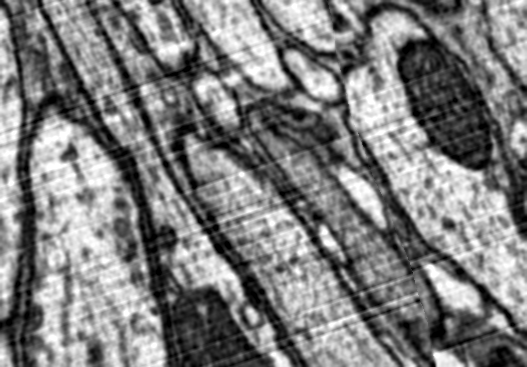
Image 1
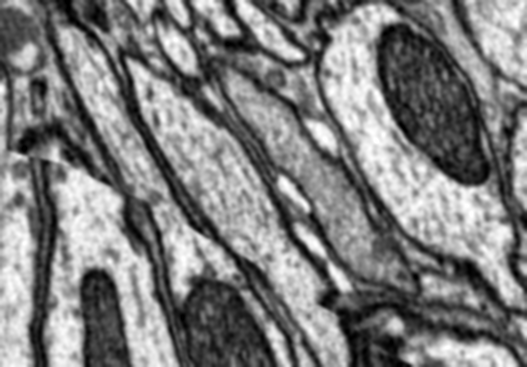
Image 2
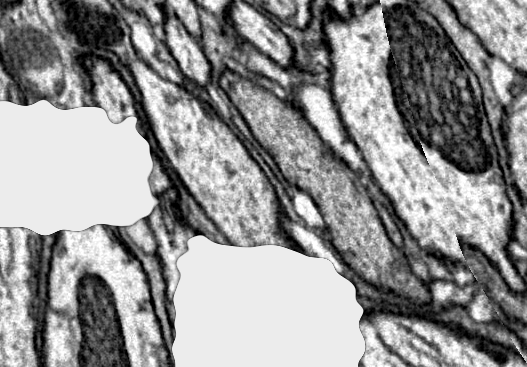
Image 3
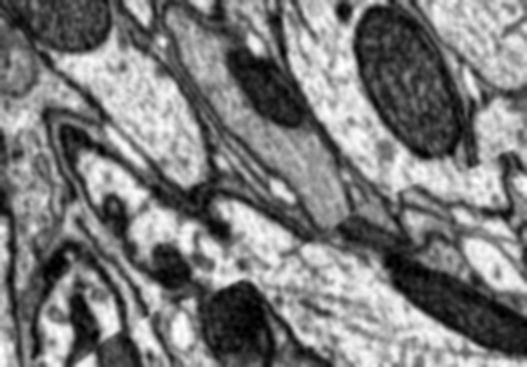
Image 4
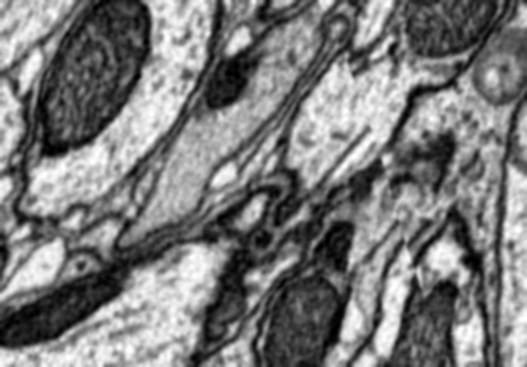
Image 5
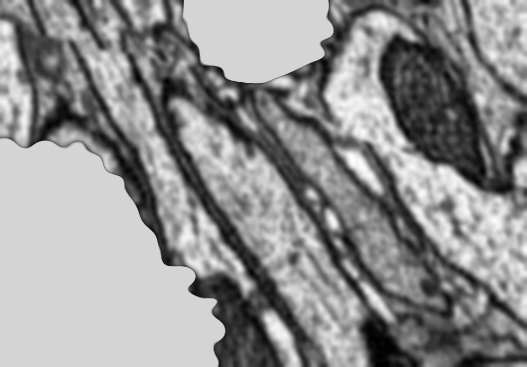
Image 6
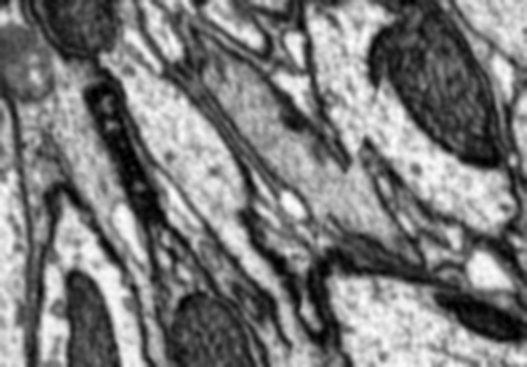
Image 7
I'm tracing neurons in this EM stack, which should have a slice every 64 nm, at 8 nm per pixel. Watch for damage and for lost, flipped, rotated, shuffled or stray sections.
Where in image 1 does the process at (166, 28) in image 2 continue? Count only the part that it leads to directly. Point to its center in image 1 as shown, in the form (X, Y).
(219, 105)

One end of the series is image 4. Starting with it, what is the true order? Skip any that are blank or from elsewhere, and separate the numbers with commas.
4, 5, 7, 3, 2, 6, 1

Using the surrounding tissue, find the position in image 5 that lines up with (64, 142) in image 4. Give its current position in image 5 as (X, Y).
(452, 148)

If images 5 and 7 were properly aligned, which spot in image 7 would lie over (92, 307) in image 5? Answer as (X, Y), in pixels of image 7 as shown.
(434, 307)

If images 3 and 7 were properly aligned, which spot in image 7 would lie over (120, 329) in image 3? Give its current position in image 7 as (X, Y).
(108, 328)

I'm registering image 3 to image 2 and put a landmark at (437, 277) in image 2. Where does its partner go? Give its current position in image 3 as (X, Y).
(455, 296)

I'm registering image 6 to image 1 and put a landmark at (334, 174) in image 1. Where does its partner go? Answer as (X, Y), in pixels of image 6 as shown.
(343, 163)

